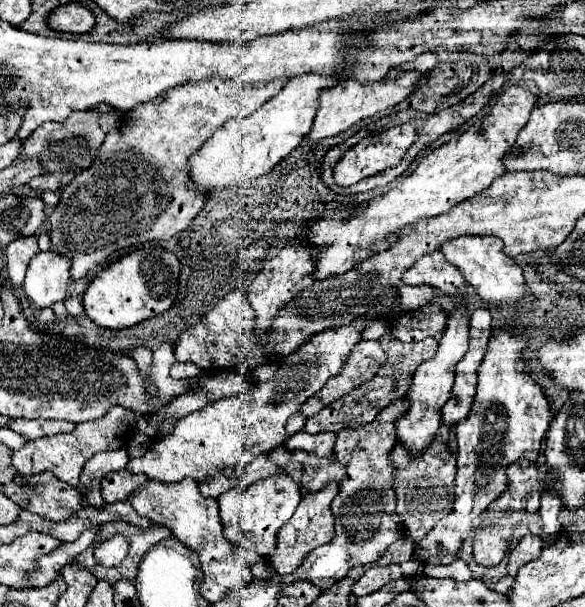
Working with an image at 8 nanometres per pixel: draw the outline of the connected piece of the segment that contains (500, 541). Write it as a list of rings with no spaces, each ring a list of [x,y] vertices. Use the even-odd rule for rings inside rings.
[[[514,514],[510,518],[502,518],[498,524],[488,524],[476,530],[474,536],[474,558],[476,562],[484,566],[496,566],[506,550],[508,550],[508,540],[512,536],[512,528],[516,524],[526,524],[530,526],[530,532],[540,536],[540,516],[528,516],[528,514]]]

